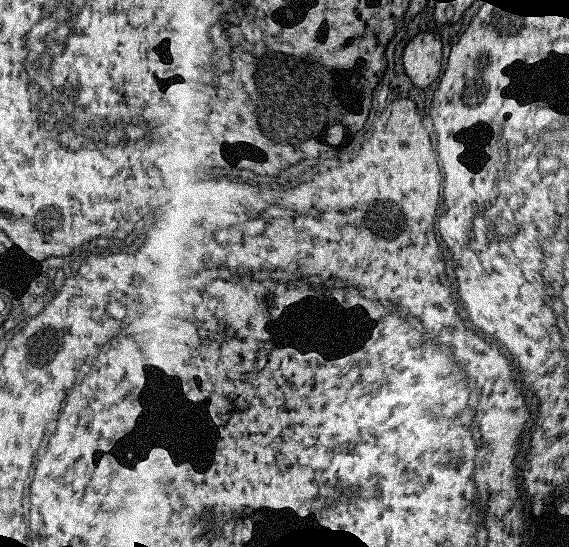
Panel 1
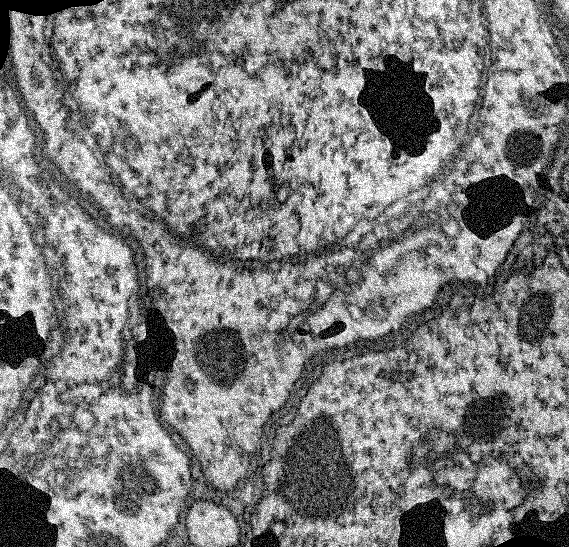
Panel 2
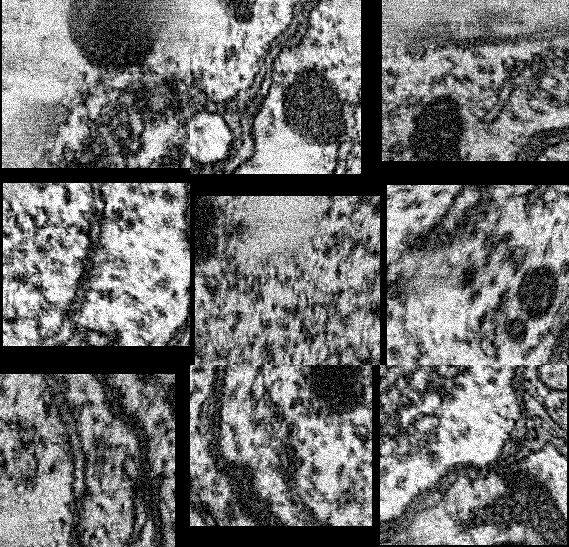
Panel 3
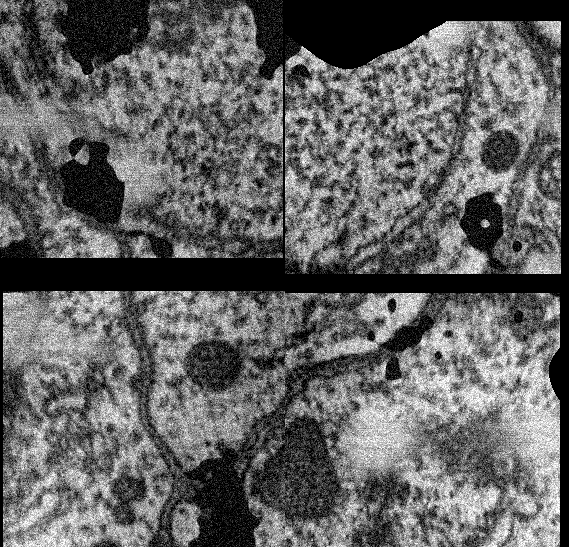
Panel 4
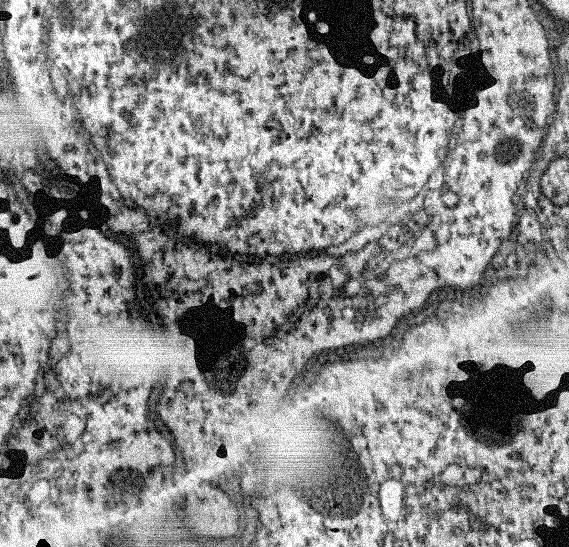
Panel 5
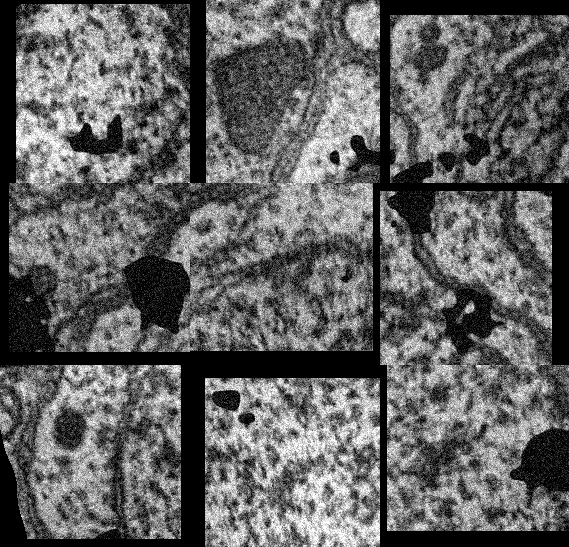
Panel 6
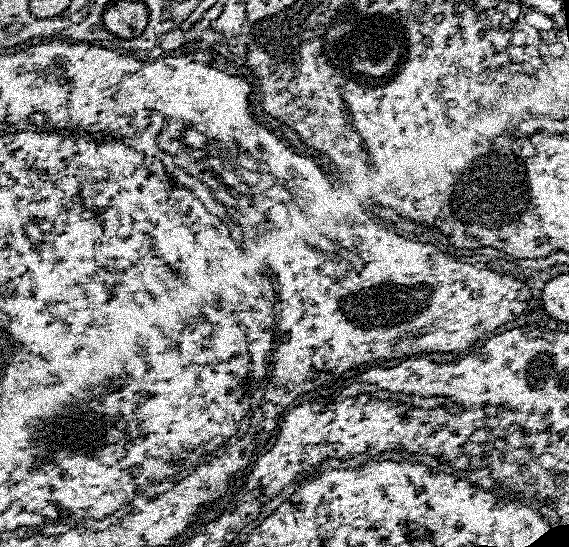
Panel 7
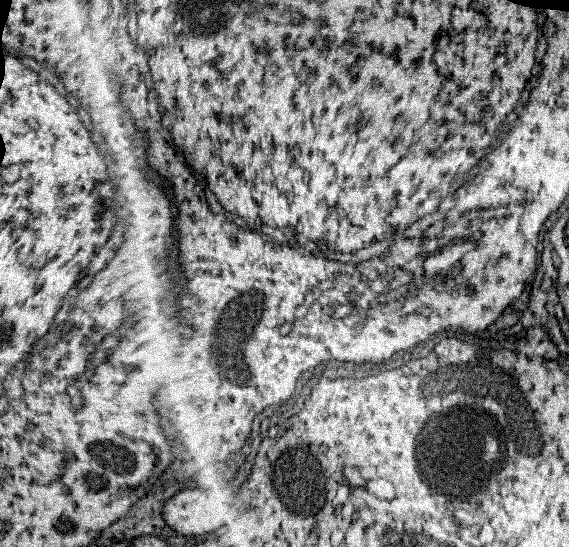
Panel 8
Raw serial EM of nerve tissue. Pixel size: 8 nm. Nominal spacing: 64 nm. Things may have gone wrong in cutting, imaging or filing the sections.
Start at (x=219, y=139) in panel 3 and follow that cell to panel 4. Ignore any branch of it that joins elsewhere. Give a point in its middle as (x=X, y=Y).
(x=191, y=529)

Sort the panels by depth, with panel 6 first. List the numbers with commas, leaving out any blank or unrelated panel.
6, 1, 4, 2, 5, 7, 3, 8

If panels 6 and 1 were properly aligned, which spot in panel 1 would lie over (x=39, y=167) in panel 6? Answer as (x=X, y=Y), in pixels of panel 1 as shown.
(x=73, y=100)

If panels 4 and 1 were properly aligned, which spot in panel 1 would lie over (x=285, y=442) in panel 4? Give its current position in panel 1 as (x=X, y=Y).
(x=305, y=125)

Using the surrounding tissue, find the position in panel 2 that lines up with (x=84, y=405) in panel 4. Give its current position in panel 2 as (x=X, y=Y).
(x=94, y=392)

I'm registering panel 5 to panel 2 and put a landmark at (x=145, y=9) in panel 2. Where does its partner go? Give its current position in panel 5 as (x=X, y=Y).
(x=130, y=17)

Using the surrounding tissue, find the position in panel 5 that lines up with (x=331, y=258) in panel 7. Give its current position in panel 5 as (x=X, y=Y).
(x=284, y=313)

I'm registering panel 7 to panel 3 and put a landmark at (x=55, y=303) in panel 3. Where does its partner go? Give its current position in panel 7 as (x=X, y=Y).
(x=124, y=163)

